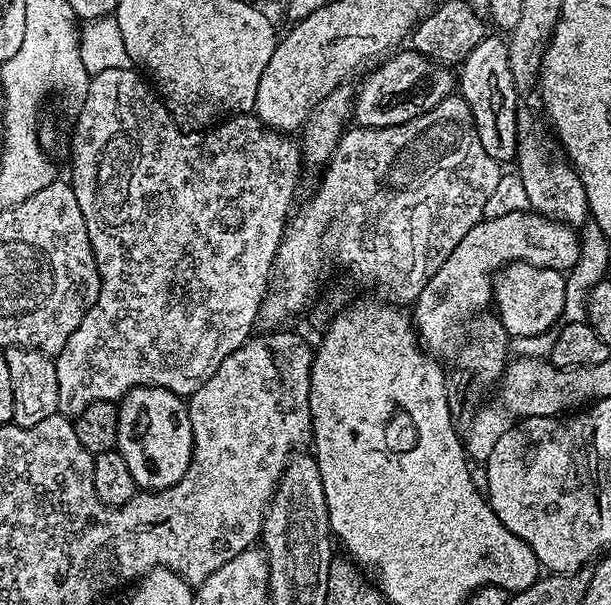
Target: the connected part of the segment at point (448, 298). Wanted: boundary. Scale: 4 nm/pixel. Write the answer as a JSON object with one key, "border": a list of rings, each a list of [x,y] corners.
{"border":[[[532,209],[482,219],[451,249],[451,257],[439,265],[435,277],[426,281],[423,293],[412,304],[411,318],[420,342],[434,349],[440,345],[441,335],[482,314],[488,308],[485,306],[493,303],[493,281],[506,263],[530,263],[568,273],[579,261],[580,245],[578,232],[570,224],[558,223]]]}

